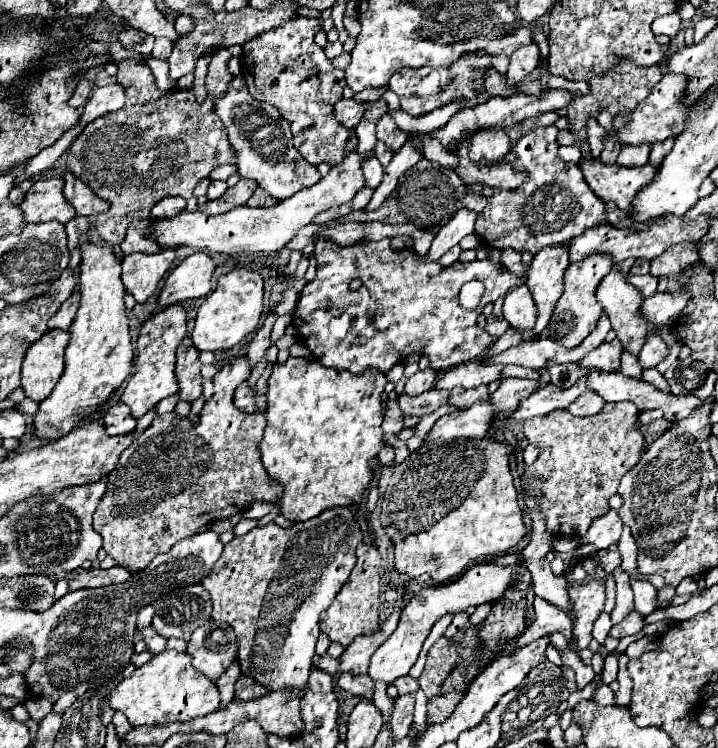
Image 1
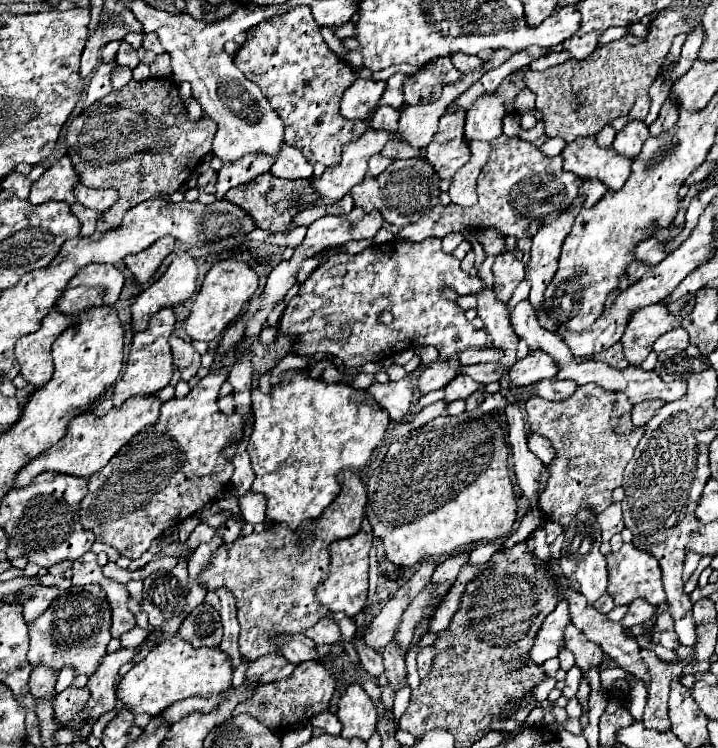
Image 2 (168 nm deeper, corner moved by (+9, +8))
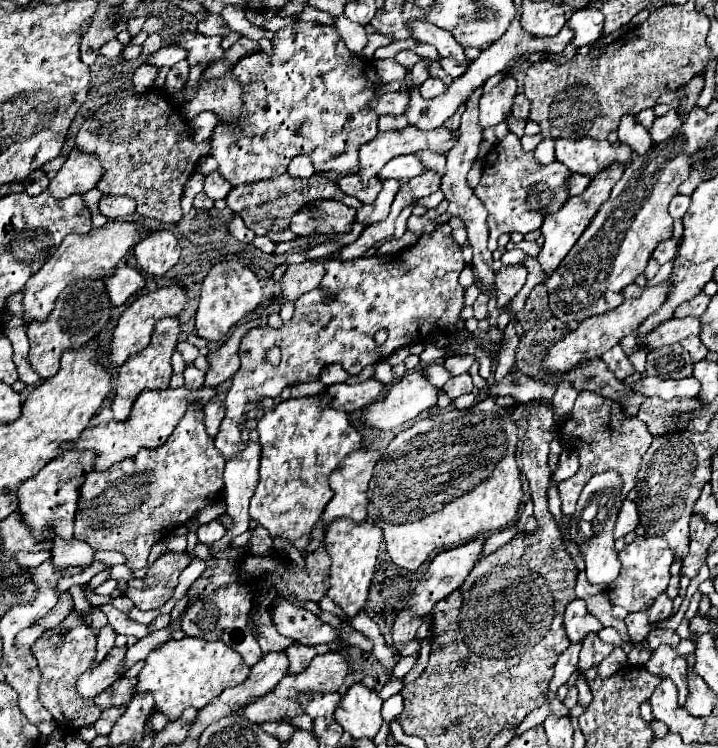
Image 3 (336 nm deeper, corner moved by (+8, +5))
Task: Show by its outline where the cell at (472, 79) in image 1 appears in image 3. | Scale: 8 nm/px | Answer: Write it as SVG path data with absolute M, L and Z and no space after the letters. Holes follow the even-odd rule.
M428 78L428 80L420 86L420 94L422 94L424 98L434 98L434 96L438 96L438 94L442 94L442 92L446 92L446 86L444 86L444 82L442 82L440 78Z

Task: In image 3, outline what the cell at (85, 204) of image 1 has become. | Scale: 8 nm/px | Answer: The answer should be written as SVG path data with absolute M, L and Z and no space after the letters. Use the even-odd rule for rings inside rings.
M104 196L100 200L100 212L110 220L124 218L136 212L136 202L126 196Z

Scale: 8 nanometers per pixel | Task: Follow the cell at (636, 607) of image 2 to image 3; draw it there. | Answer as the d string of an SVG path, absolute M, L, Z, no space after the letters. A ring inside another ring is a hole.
M660 594L654 602L654 606L650 606L648 616L652 622L660 622L660 620L666 620L672 616L672 608L674 608L672 598L668 598L668 594Z

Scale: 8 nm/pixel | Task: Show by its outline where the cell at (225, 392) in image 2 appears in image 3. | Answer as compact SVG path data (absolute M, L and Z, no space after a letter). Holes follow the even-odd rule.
M210 400L204 408L204 426L206 426L206 432L208 436L216 436L218 434L218 426L224 418L224 406L222 406L222 400Z

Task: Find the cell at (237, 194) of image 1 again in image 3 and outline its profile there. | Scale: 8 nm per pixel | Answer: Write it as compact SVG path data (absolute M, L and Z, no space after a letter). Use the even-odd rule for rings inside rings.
M294 22L286 28L280 28L278 30L278 36L272 40L274 44L274 56L268 56L264 52L258 52L258 54L252 54L248 58L242 58L242 62L238 62L232 70L232 76L242 84L244 92L242 92L242 102L244 102L244 108L242 108L242 116L240 116L240 128L232 128L232 126L226 126L222 120L218 120L218 126L214 128L212 132L212 138L210 138L210 144L212 144L212 150L210 150L210 156L216 158L216 162L220 164L218 166L218 172L224 174L224 178L230 180L232 186L240 186L240 184L248 184L248 182L258 182L258 180L268 180L268 178L276 178L280 174L284 174L288 170L288 164L290 160L296 156L296 154L306 154L312 158L314 162L314 168L318 172L338 172L338 174L346 174L346 172L356 172L358 170L358 150L362 144L370 142L374 138L374 134L378 134L378 114L370 108L370 102L380 96L380 94L386 94L386 92L398 92L400 90L400 84L398 82L382 82L378 72L376 72L376 66L372 60L364 58L364 56L358 56L358 54L352 54L344 40L338 36L336 28L332 26L322 26L322 24L316 24L316 22Z

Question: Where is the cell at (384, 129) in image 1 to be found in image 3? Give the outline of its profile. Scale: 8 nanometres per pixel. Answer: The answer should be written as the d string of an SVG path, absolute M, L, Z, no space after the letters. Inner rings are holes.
M380 116L378 130L388 132L388 130L402 130L408 126L408 118L404 116Z

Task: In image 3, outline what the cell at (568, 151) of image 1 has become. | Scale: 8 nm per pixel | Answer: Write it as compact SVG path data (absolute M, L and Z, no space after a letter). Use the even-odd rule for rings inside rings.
M542 138L542 142L536 146L536 150L534 150L534 158L536 158L536 162L538 164L550 164L550 162L554 162L556 158L554 158L554 140L552 138Z

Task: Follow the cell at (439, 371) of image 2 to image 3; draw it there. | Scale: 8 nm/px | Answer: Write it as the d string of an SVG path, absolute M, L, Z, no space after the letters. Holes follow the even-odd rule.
M420 370L408 372L396 384L388 386L384 398L362 412L362 422L370 428L392 430L414 420L420 412L436 406L438 390L422 378Z

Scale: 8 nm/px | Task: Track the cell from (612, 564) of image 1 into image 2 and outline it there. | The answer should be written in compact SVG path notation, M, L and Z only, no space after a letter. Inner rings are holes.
M625 543L619 551L605 555L605 559L607 559L607 567L609 567L609 593L613 595L617 605L629 605L637 597L649 601L651 605L665 603L661 569L659 569L657 559L653 559L649 553L635 549L631 543Z

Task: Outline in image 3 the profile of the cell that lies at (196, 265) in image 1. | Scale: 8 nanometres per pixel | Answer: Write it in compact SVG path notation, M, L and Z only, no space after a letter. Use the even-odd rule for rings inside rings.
M172 284L172 286L166 286L166 288L160 288L156 292L148 292L144 296L140 296L138 300L134 300L126 310L124 314L120 316L116 328L114 328L114 336L112 336L112 342L110 342L110 362L114 366L122 366L132 354L144 350L150 342L150 336L152 336L152 330L154 330L154 324L166 316L178 316L180 310L184 308L186 304L186 290L178 284Z

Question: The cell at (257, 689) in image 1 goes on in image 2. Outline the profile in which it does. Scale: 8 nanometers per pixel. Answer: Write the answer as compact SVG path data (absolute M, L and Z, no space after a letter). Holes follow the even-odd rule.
M267 655L265 659L257 659L249 663L245 681L249 683L273 683L289 677L295 665L291 665L283 655Z

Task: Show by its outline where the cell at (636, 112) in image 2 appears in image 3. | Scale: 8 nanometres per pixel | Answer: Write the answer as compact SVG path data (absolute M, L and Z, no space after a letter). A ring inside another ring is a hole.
M680 88L678 92L668 92L668 94L662 94L662 98L658 100L658 106L654 106L656 116L662 116L662 114L666 114L668 110L678 108L678 104L680 104L680 98L682 98L682 96L684 96L682 88Z

